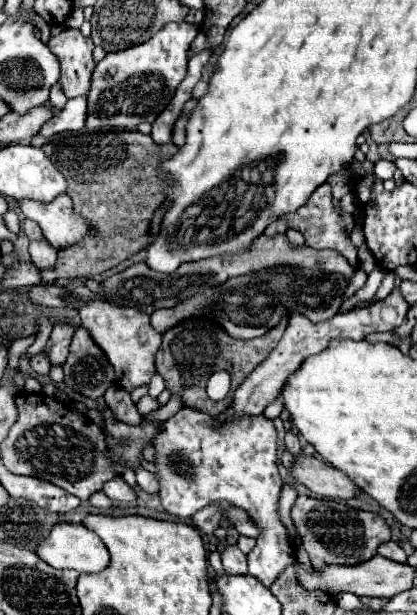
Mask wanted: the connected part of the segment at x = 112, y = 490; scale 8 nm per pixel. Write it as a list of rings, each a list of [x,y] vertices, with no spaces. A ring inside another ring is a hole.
[[[121,476],[106,482],[102,490],[114,502],[123,504],[135,503],[136,492],[130,486],[127,486]]]

